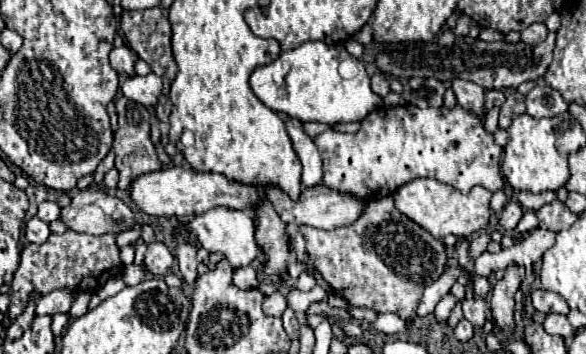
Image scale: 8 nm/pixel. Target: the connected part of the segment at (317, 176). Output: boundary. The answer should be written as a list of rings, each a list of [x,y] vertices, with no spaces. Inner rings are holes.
[[[287,119],[287,133],[293,141],[293,149],[297,151],[301,165],[303,165],[303,185],[305,187],[315,187],[321,183],[323,179],[323,167],[321,167],[321,155],[313,143],[313,139],[303,131],[303,123],[301,121],[293,121]]]

